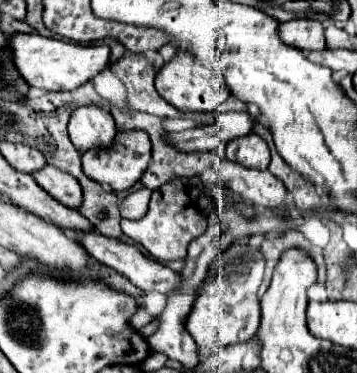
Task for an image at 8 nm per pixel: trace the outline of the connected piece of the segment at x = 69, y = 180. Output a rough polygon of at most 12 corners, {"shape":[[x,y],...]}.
{"shape":[[47,166],[33,178],[57,202],[75,210],[83,190],[71,174]]}

